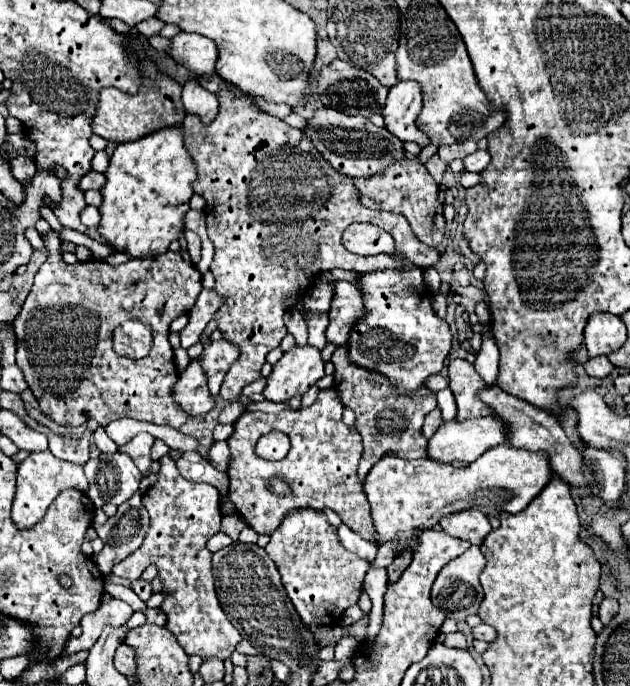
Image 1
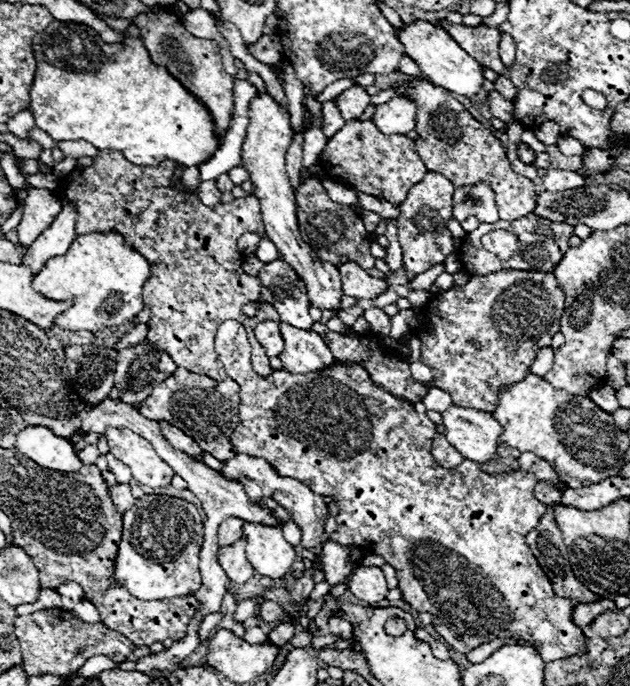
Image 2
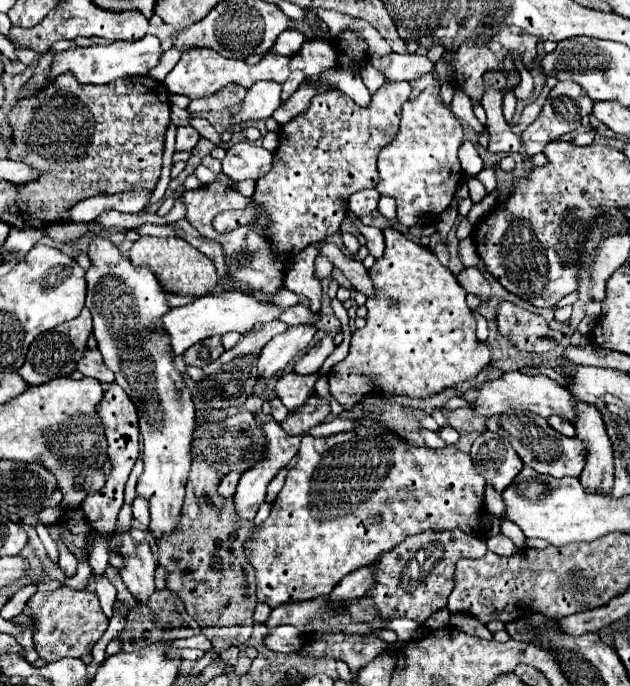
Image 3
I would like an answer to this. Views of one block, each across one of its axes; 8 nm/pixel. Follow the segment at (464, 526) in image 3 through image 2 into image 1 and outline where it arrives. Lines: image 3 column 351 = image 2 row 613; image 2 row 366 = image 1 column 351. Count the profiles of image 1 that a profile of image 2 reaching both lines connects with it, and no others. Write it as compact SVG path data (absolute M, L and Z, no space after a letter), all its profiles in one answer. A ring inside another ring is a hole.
M352 224L352 226L348 226L342 234L342 244L348 252L362 254L362 256L374 256L380 252L386 252L390 256L396 254L392 236L374 224ZM406 262L402 268L366 272L358 278L356 286L362 294L364 316L352 326L348 336L350 362L364 370L384 374L402 392L416 392L428 376L444 368L452 346L448 324L432 309L424 270Z

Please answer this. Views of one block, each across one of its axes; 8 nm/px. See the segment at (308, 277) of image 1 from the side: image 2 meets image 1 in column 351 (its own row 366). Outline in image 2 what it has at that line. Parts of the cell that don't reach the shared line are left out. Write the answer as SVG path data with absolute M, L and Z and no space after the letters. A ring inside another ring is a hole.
M100 150L98 156L94 156L94 164L86 168L74 168L66 176L60 178L56 194L62 202L62 206L68 206L70 202L76 204L76 236L90 234L90 232L118 232L124 236L126 244L142 254L150 262L150 278L142 290L144 304L150 308L150 320L148 320L148 336L146 340L160 350L166 350L170 358L176 362L176 366L182 366L186 370L192 370L194 374L204 374L212 380L226 380L226 370L220 364L216 350L214 350L214 336L222 320L238 320L242 326L246 326L248 340L252 344L252 368L258 376L270 376L272 368L268 364L268 356L264 348L258 344L254 336L256 324L264 320L276 320L278 312L272 304L262 302L258 308L258 314L254 318L246 318L242 314L242 304L250 300L262 298L262 282L254 276L248 276L242 270L242 254L236 246L238 238L246 232L264 234L264 222L260 216L258 200L254 194L246 198L236 198L232 204L216 204L212 208L206 208L198 196L188 194L176 186L172 186L176 162L170 158L160 162L158 166L134 166L122 158L122 154L114 150Z

